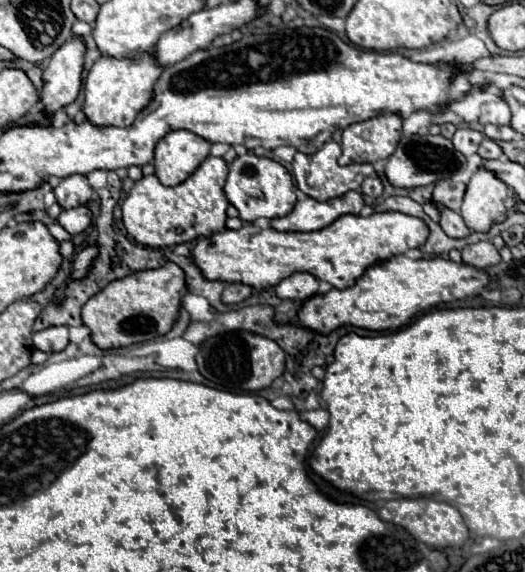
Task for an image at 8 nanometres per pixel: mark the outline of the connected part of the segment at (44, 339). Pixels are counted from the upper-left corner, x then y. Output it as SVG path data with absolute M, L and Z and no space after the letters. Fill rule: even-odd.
M67 326L45 328L45 330L33 334L33 344L37 350L47 352L47 354L61 352L69 344L69 330L67 330Z

